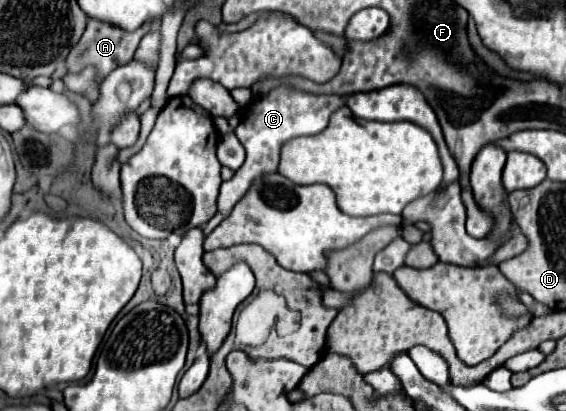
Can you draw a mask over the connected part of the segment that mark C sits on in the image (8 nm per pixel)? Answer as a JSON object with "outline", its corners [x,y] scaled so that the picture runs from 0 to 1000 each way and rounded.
{"outline":[[[491,212],[477,221],[477,231],[449,246],[445,270],[438,275],[435,290],[424,294],[424,304],[413,319],[435,363],[435,392],[406,440],[392,445],[385,479],[385,518],[403,523],[410,504],[428,484],[428,474],[442,460],[442,445],[456,426],[491,411],[498,348],[505,348],[516,333],[565,324],[580,304],[583,280],[604,255],[608,241],[597,231],[537,231],[537,221],[512,221],[509,212]]]}

